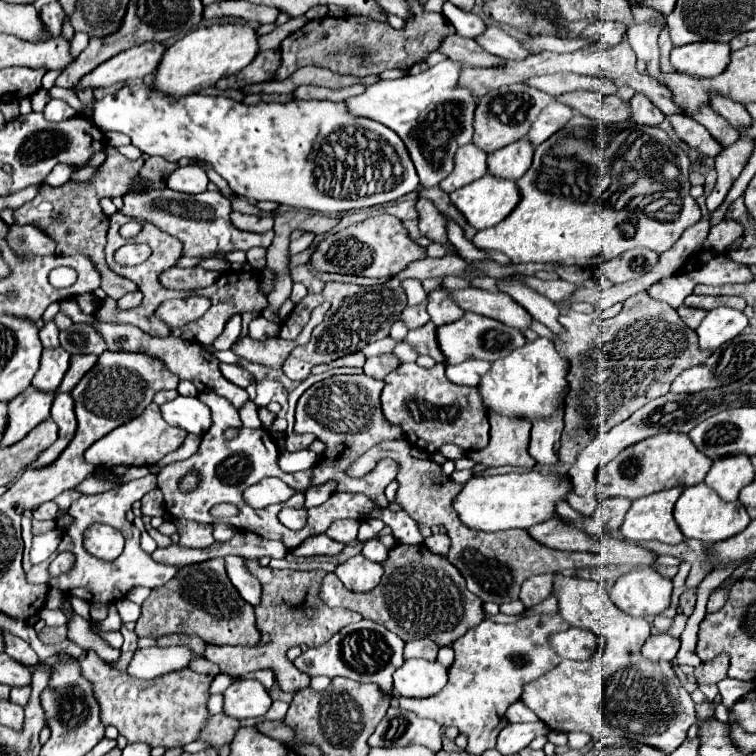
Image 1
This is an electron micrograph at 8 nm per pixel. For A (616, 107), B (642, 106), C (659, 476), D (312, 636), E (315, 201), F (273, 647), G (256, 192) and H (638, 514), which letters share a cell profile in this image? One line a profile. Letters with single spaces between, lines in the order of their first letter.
A
B
C
D F
E G
H

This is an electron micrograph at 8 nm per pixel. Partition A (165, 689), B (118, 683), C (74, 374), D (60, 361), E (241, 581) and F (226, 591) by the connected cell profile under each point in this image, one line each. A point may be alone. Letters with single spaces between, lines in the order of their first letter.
A B
C
D
E
F

